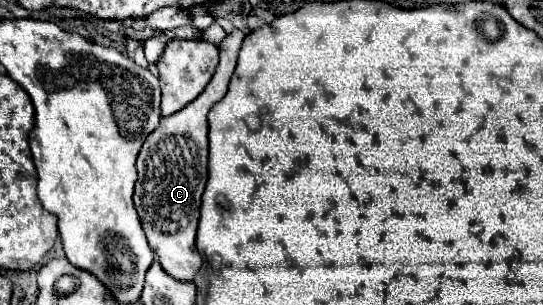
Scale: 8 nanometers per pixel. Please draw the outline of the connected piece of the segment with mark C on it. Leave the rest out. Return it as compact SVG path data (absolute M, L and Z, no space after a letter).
M234 29L230 35L226 35L226 39L220 47L220 65L218 65L212 81L208 83L208 89L204 89L204 93L200 93L200 97L196 101L192 101L192 105L188 105L188 109L182 109L180 113L176 113L176 117L162 117L160 125L146 137L146 141L140 149L140 155L138 155L138 183L136 183L134 201L136 201L140 221L142 221L142 229L146 233L148 245L152 247L162 269L178 281L194 281L194 277L198 275L200 265L202 265L202 255L196 251L194 239L196 239L196 227L198 227L200 197L204 193L206 179L208 179L208 121L206 121L206 115L208 115L210 107L216 101L220 101L228 91L228 83L230 83L234 67L236 67L236 57L238 57L242 39L244 39L244 33L240 29Z

